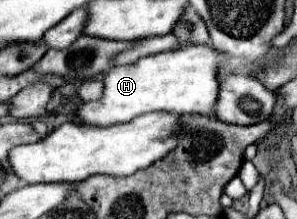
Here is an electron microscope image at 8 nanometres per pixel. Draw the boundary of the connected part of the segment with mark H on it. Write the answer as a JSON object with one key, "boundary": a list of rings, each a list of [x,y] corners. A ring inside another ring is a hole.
{"boundary":[[[183,46],[179,50],[169,52],[157,52],[145,58],[139,58],[135,64],[129,66],[113,66],[103,76],[103,94],[97,100],[91,102],[77,102],[75,114],[83,124],[89,126],[111,126],[115,122],[129,122],[131,118],[155,112],[155,110],[167,110],[171,114],[209,114],[213,116],[213,104],[217,100],[217,64],[219,64],[219,52],[207,48],[207,46]]]}

